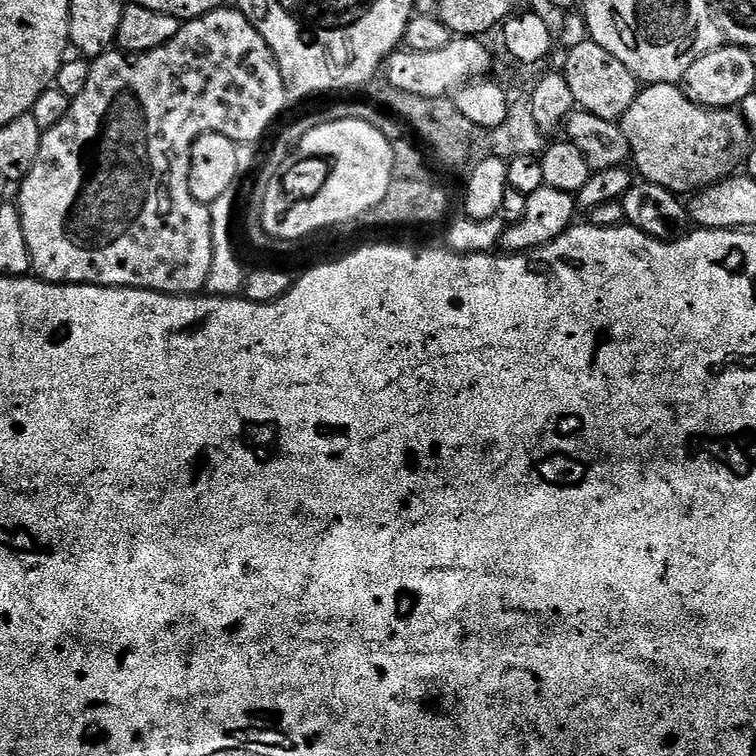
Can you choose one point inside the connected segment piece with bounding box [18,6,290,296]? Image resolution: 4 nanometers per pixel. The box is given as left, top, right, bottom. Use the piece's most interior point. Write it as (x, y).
(107, 202)

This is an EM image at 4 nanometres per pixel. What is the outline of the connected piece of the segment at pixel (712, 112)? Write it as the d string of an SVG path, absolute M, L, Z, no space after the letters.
M674 84L641 87L634 106L626 110L618 123L624 131L635 171L639 175L641 172L647 183L677 194L695 194L733 175L750 151L748 124L739 111L698 106L686 98L683 87Z

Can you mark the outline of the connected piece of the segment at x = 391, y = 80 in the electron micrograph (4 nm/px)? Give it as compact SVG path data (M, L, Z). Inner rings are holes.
M458 36L442 50L429 52L409 52L397 50L384 62L382 76L387 87L394 90L406 90L406 94L418 94L421 98L451 97L465 84L487 77L492 68L492 52L484 45L483 39L474 36Z

